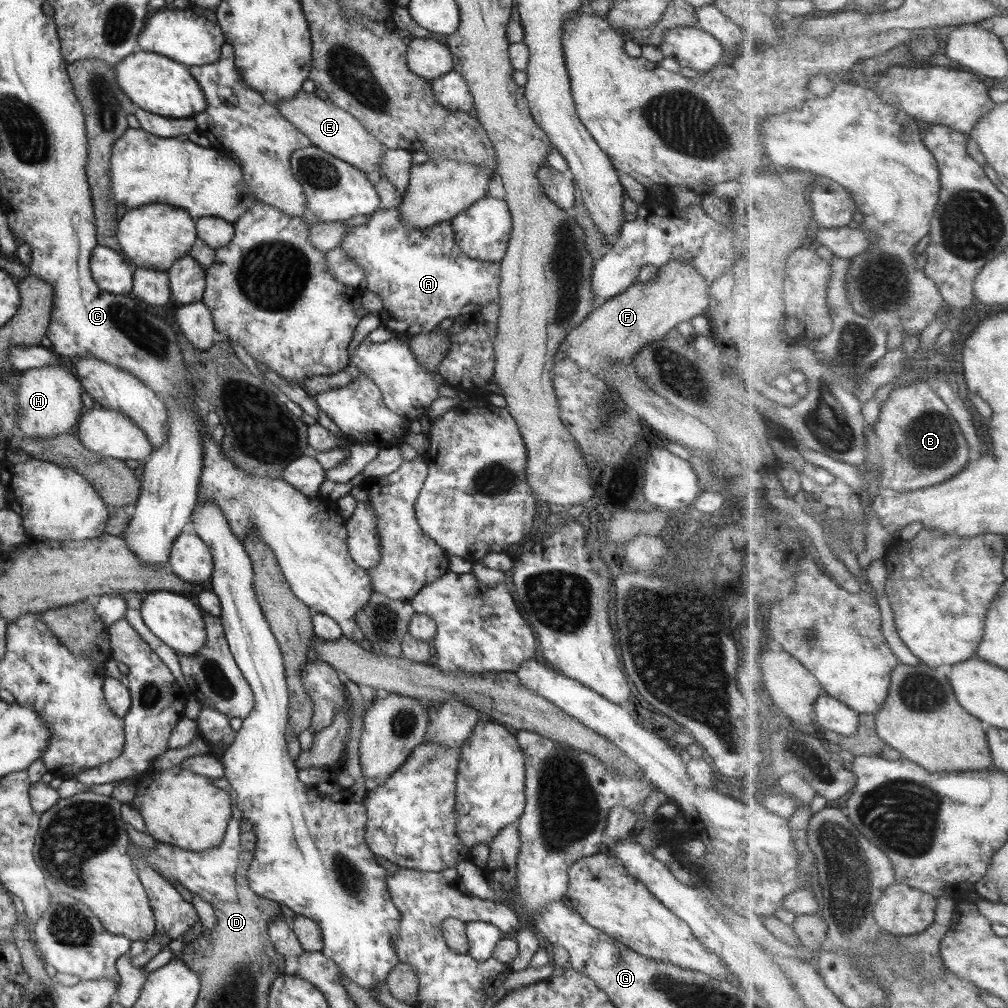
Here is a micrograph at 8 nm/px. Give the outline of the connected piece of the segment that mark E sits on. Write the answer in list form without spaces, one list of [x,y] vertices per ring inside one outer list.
[[[302,90],[296,96],[290,96],[288,100],[274,99],[274,105],[278,107],[282,117],[294,124],[294,127],[310,139],[312,145],[355,166],[371,177],[377,174],[376,170],[380,168],[385,146],[374,135],[366,131],[357,118],[332,103],[330,99],[323,100],[314,93]]]

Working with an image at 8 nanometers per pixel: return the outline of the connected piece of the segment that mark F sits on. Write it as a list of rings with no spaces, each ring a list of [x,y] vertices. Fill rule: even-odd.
[[[671,261],[658,269],[658,274],[650,282],[638,281],[626,288],[626,292],[604,301],[560,342],[558,349],[582,370],[604,381],[602,366],[606,362],[630,363],[638,348],[644,348],[654,340],[662,340],[680,322],[704,314],[712,298],[710,288],[712,286],[704,280],[704,276],[691,265]]]

